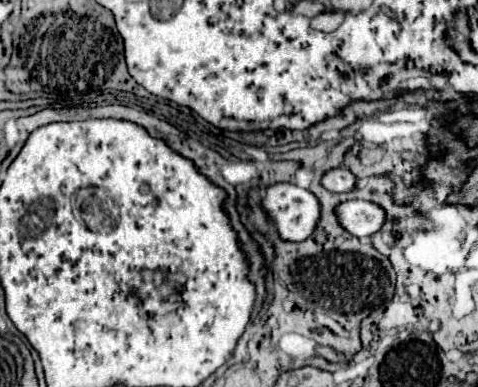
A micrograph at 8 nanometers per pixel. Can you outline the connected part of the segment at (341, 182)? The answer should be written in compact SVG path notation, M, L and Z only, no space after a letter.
M331 168L323 174L321 186L325 186L329 192L349 192L355 186L355 180L347 168Z

